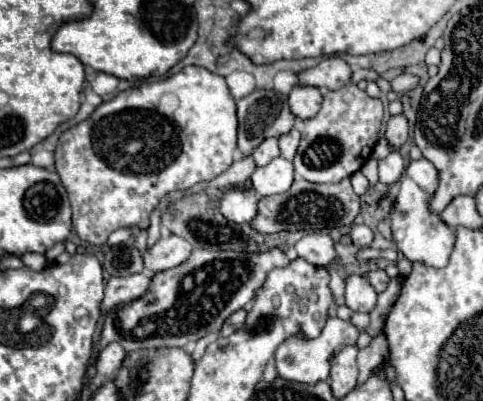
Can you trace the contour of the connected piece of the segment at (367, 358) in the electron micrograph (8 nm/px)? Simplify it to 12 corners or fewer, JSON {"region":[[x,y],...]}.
{"region":[[377,334],[359,350],[359,370],[373,368],[387,356],[387,340]]}

